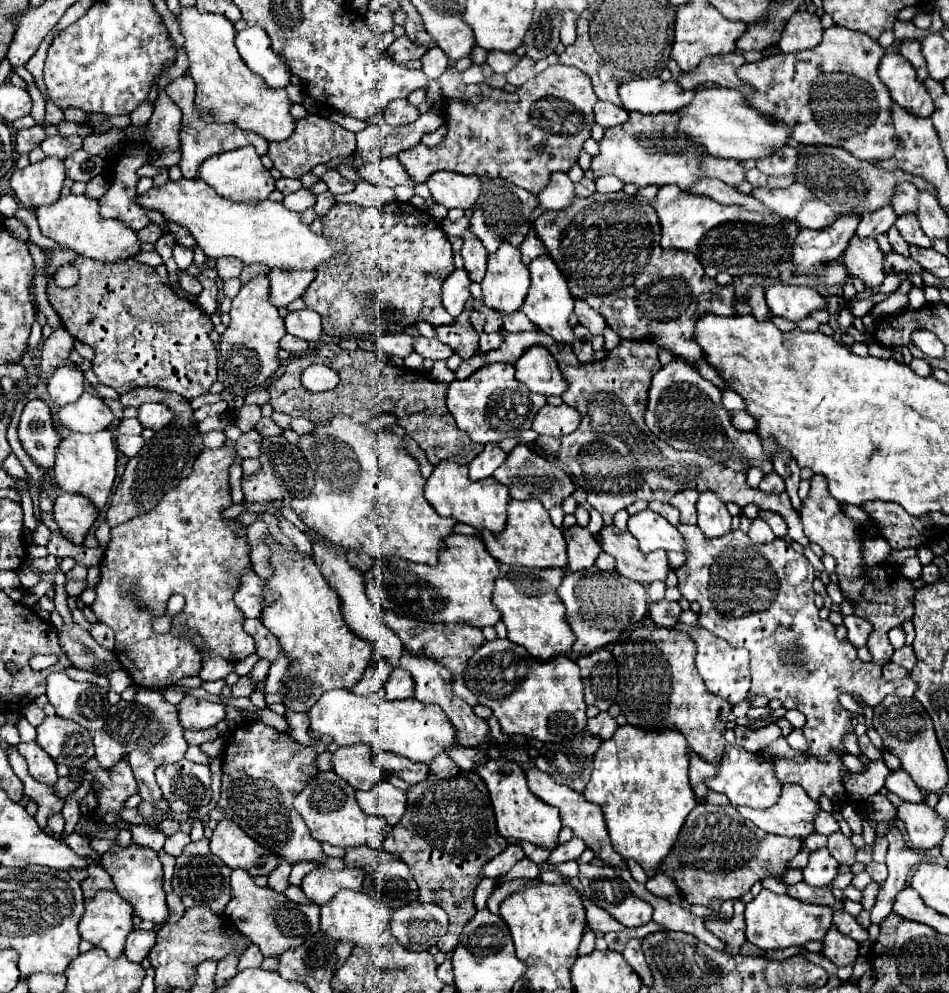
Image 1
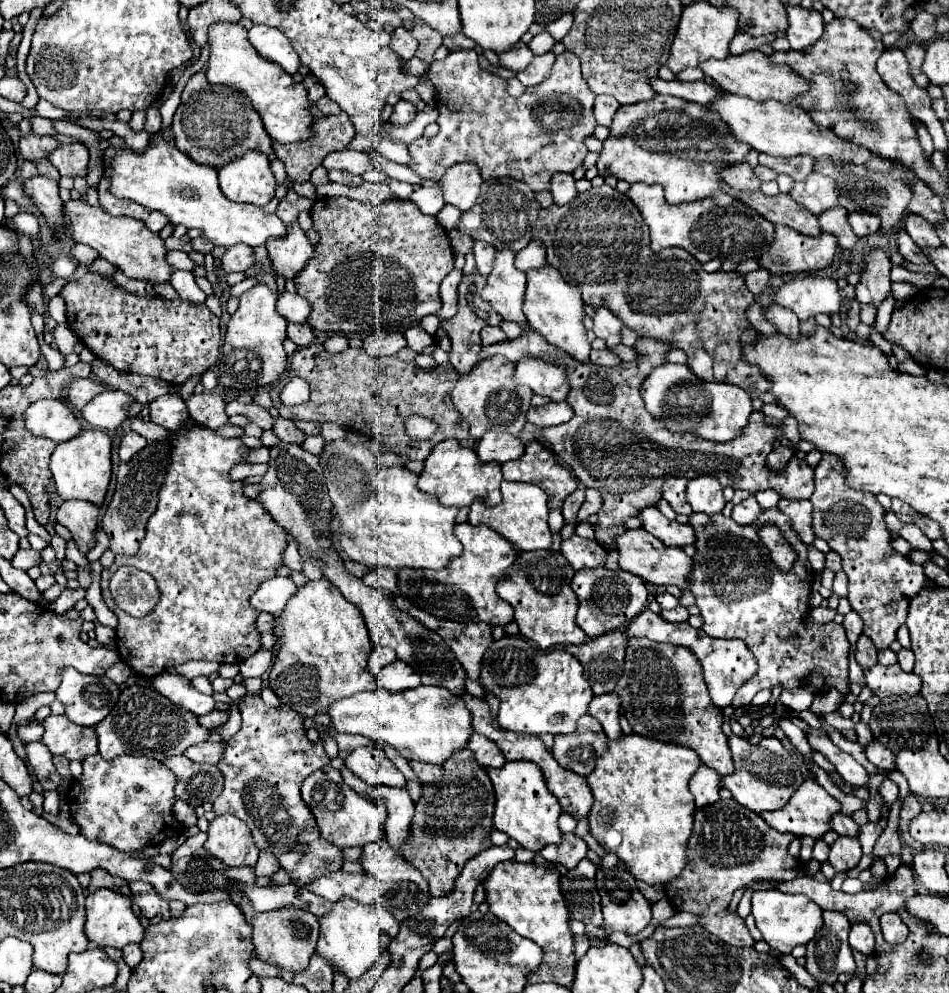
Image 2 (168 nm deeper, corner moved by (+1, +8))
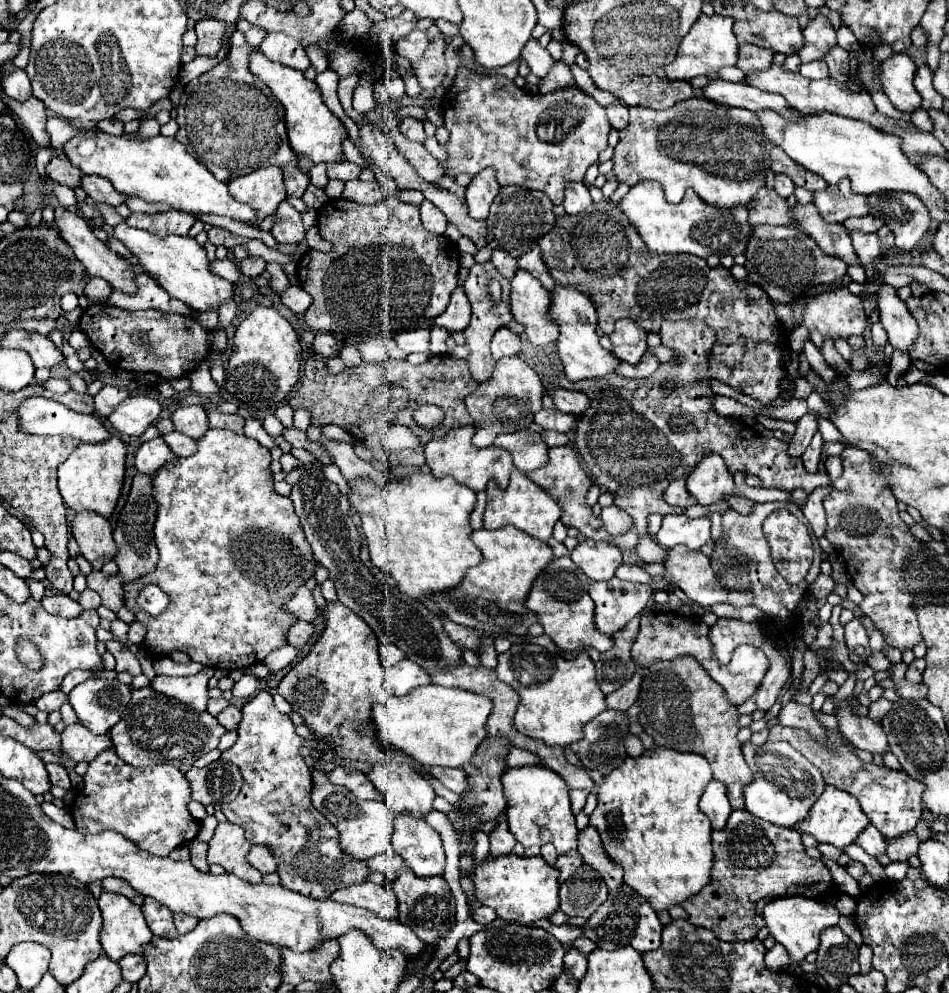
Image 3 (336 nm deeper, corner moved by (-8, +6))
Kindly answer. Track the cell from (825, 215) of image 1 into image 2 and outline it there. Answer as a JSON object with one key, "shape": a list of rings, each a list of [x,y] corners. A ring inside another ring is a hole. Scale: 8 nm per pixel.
{"shape":[[[833,207],[831,211],[823,211],[823,215],[817,215],[819,227],[827,233],[833,233],[839,237],[841,247],[853,247],[857,243],[857,235],[851,231],[847,223],[847,209],[845,207]]]}

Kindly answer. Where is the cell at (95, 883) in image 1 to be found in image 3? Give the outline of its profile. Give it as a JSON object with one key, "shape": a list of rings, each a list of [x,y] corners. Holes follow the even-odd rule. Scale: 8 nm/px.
{"shape":[[[108,877],[108,879],[104,879],[102,881],[102,887],[104,887],[104,891],[110,891],[110,893],[120,893],[120,895],[124,895],[124,897],[130,897],[134,903],[142,903],[144,901],[144,897],[138,893],[138,891],[134,891],[124,879],[116,879],[116,877]]]}

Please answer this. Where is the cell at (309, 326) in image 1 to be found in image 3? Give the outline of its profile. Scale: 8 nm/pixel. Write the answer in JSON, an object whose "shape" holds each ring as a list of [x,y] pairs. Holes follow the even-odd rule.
{"shape":[[[298,285],[286,287],[286,289],[280,293],[280,299],[282,299],[282,303],[284,303],[290,311],[294,311],[294,313],[304,313],[304,311],[310,307],[310,303],[312,303],[312,297],[310,297],[304,289],[300,289]]]}

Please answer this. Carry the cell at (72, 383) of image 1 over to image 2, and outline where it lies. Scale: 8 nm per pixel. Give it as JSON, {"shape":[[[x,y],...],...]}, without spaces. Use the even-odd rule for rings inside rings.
{"shape":[[[77,377],[77,379],[71,379],[67,383],[67,393],[65,393],[65,399],[71,407],[75,409],[81,409],[87,401],[91,401],[93,395],[105,391],[105,387],[101,383],[95,383],[91,379],[83,379],[83,377]]]}

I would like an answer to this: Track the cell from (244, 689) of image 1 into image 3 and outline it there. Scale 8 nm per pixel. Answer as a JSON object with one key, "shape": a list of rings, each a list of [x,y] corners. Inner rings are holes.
{"shape":[[[284,645],[284,647],[276,649],[276,651],[272,651],[272,653],[266,657],[264,665],[266,665],[272,673],[276,673],[276,671],[288,667],[288,665],[296,659],[298,653],[300,653],[300,651],[298,651],[296,647],[292,647],[292,645]]]}

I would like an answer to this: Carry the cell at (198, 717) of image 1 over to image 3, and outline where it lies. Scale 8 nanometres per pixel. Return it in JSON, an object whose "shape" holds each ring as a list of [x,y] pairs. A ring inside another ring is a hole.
{"shape":[[[204,669],[204,673],[196,673],[192,677],[166,677],[158,675],[152,681],[152,689],[174,697],[196,711],[206,711],[208,701],[208,679],[214,675],[214,669]]]}

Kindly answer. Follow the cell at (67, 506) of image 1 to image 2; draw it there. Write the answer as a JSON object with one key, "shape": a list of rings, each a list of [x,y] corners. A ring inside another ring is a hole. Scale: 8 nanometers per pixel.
{"shape":[[[69,499],[63,501],[57,509],[57,521],[71,531],[83,555],[95,545],[93,533],[97,529],[97,519],[99,519],[99,509],[87,501]]]}

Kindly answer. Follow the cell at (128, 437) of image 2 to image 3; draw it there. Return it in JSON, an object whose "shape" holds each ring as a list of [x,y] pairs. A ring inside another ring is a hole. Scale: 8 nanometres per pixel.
{"shape":[[[156,437],[144,443],[136,453],[136,469],[144,475],[154,475],[166,463],[176,463],[178,455],[174,455],[168,445],[164,445],[162,437]]]}

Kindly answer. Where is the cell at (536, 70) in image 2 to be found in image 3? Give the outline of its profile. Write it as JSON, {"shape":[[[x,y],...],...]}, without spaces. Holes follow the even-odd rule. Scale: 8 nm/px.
{"shape":[[[558,61],[558,63],[552,67],[552,71],[548,73],[548,77],[544,77],[538,87],[540,87],[540,93],[554,93],[554,91],[558,91],[558,89],[572,87],[572,85],[574,85],[574,77],[572,77],[570,67],[564,65],[562,61]]]}

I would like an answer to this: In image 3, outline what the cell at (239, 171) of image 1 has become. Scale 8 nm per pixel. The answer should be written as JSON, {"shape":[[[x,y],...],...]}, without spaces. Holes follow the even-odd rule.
{"shape":[[[266,167],[238,177],[230,183],[230,195],[236,201],[248,203],[252,209],[256,209],[256,221],[262,221],[264,217],[274,215],[278,205],[286,199],[282,169]]]}

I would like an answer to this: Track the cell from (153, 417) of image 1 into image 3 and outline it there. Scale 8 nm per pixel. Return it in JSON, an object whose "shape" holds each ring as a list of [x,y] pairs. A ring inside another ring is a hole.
{"shape":[[[186,405],[172,413],[172,421],[176,425],[176,431],[200,439],[208,431],[208,417],[202,405]]]}

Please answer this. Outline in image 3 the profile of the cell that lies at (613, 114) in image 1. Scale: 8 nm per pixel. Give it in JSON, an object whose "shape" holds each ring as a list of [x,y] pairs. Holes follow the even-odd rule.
{"shape":[[[614,103],[610,107],[606,107],[606,113],[608,113],[608,121],[614,129],[624,129],[628,125],[628,109],[620,103]]]}

